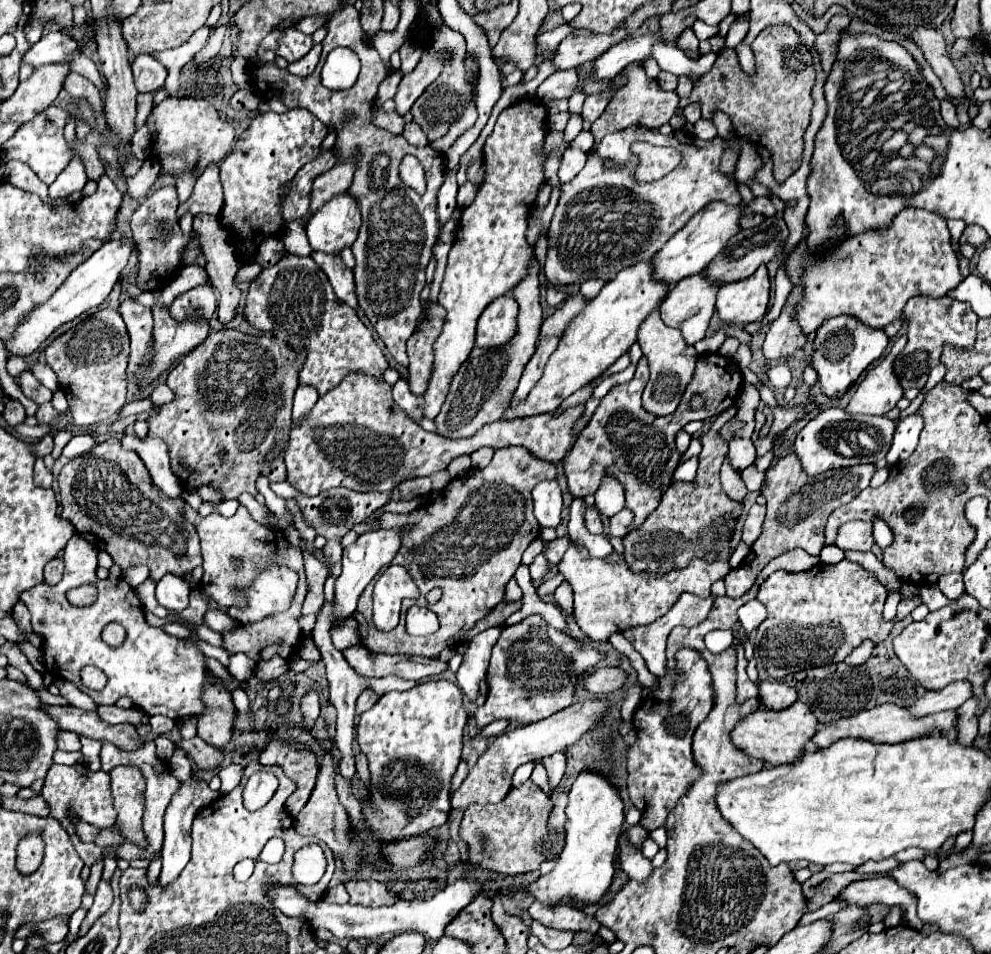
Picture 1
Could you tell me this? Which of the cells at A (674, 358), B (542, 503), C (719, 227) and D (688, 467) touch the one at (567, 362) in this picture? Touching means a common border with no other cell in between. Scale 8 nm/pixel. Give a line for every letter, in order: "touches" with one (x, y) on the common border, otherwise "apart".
A: touches (641, 322)
B: apart
C: touches (654, 279)
D: apart

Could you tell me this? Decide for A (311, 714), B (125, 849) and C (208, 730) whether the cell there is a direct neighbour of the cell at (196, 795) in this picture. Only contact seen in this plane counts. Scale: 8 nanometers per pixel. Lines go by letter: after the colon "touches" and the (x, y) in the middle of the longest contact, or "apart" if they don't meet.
A: apart
B: touches (164, 817)
C: apart

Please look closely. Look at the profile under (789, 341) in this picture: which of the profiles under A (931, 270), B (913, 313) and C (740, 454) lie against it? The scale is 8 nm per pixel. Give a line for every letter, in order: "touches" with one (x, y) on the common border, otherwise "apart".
A: touches (794, 307)
B: apart
C: apart

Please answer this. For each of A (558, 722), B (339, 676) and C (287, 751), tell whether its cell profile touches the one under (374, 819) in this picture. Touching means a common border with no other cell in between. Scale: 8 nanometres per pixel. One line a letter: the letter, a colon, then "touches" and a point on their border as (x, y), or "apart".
A: touches (450, 800)
B: touches (399, 690)
C: apart

